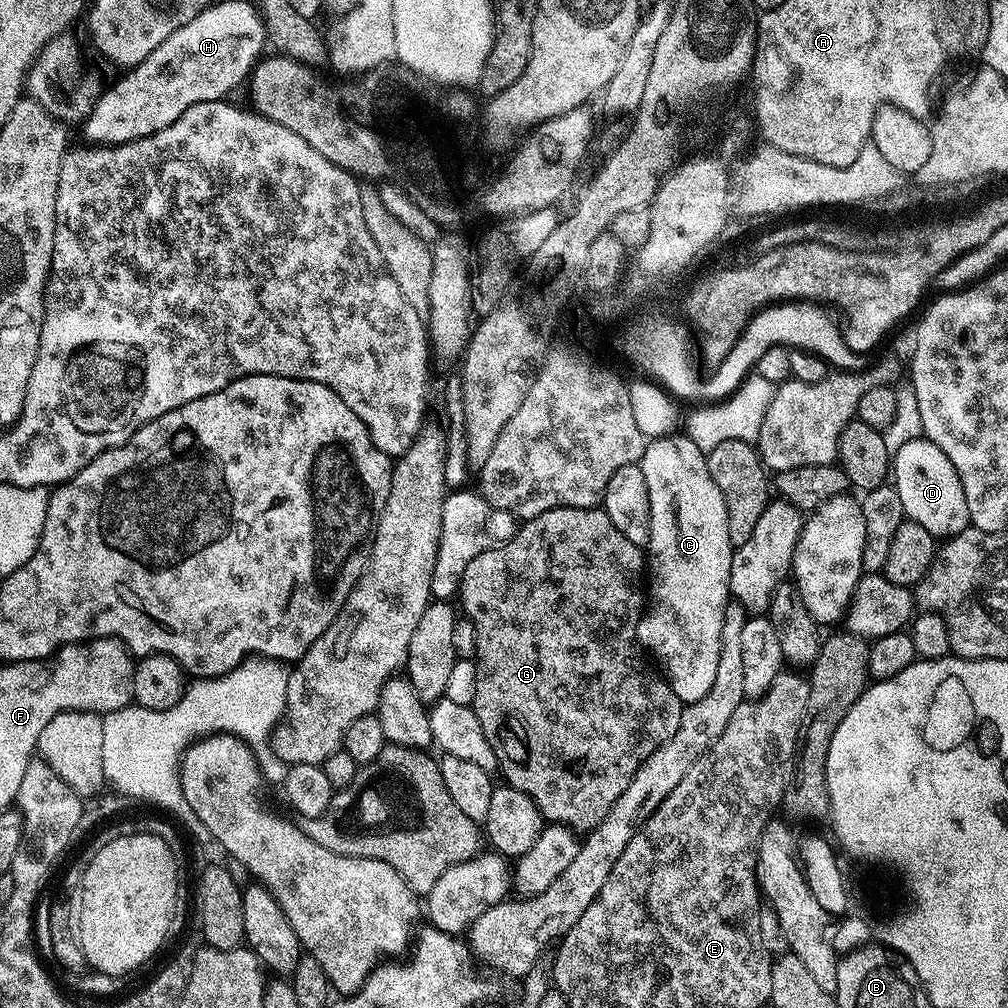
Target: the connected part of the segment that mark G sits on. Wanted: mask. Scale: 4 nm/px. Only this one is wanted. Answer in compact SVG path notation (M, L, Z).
M603 507L546 510L532 520L523 521L504 544L478 554L478 558L466 566L460 579L459 600L463 615L473 623L476 631L474 661L477 681L470 707L482 726L482 734L486 734L486 742L490 742L490 750L494 750L499 775L504 775L503 783L514 790L522 790L522 794L530 797L545 821L563 824L577 834L591 832L602 822L602 818L606 818L606 814L610 814L614 802L622 798L622 790L630 786L634 774L638 774L646 758L650 758L650 754L654 754L654 750L658 750L658 746L662 746L662 742L678 730L685 706L678 694L674 694L667 679L650 663L636 639L638 622L646 607L646 556L641 545L630 542L630 538L626 538L626 534L610 522L610 514L606 514Z

